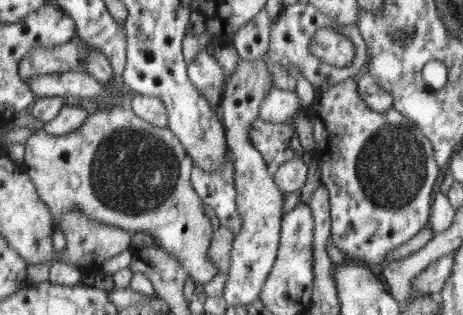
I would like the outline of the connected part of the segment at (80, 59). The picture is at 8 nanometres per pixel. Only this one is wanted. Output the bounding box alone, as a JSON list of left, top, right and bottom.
[18,35,96,81]

